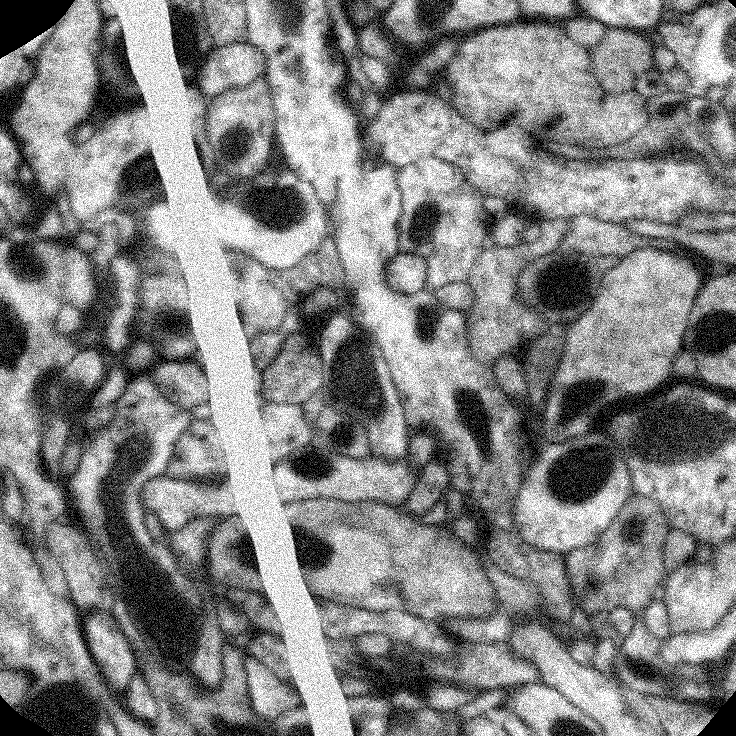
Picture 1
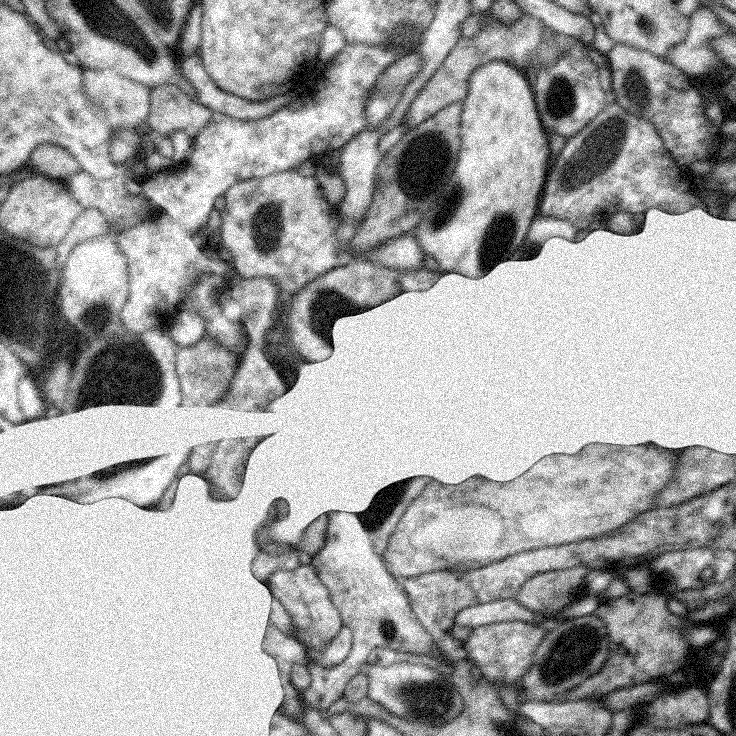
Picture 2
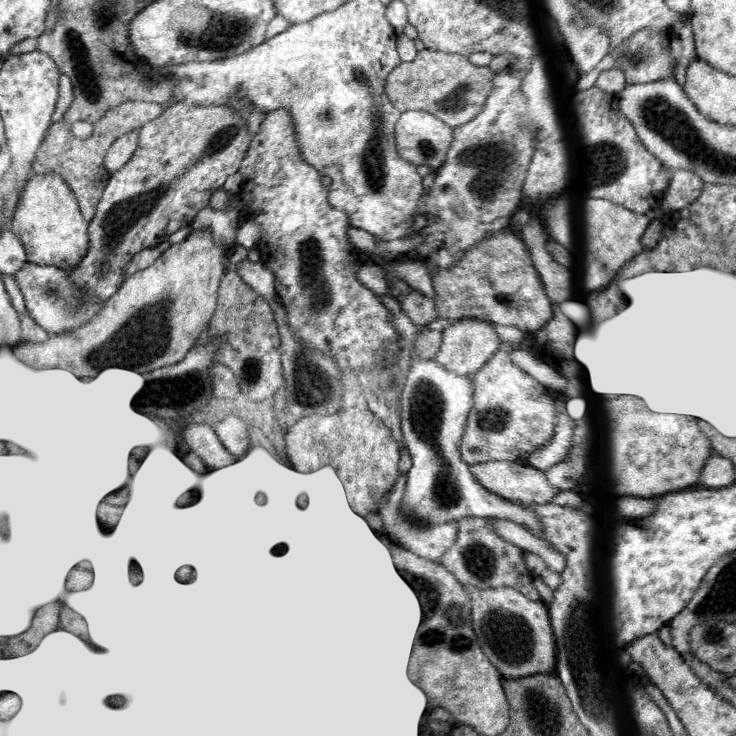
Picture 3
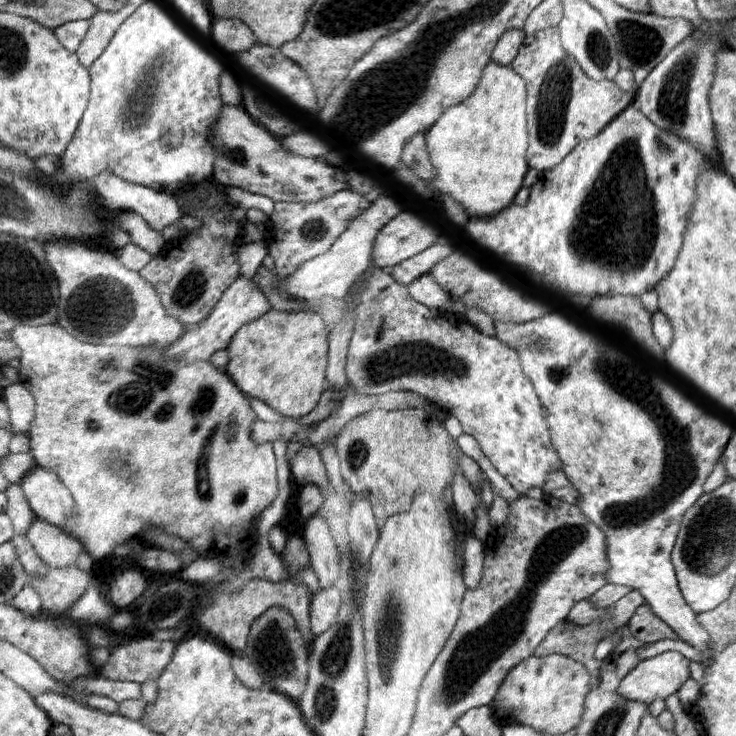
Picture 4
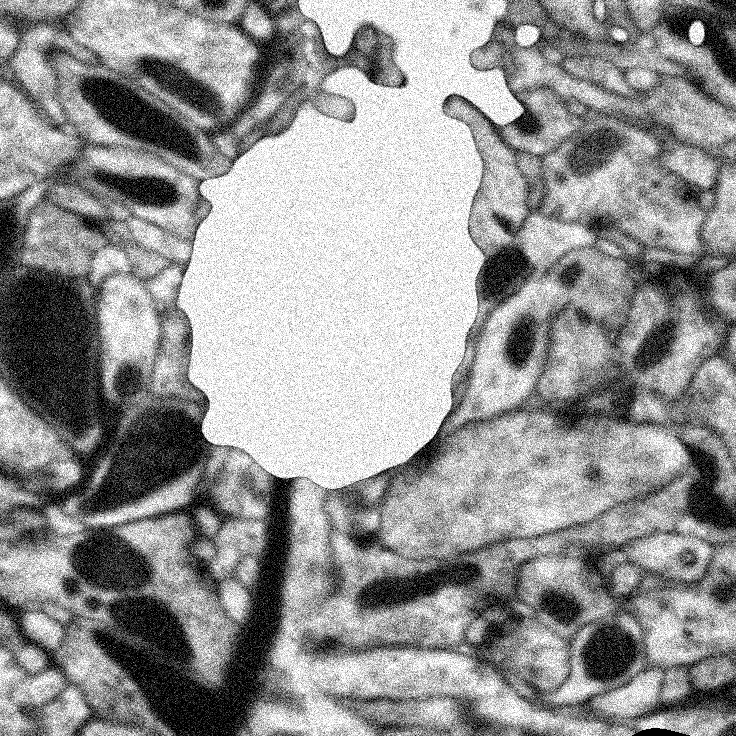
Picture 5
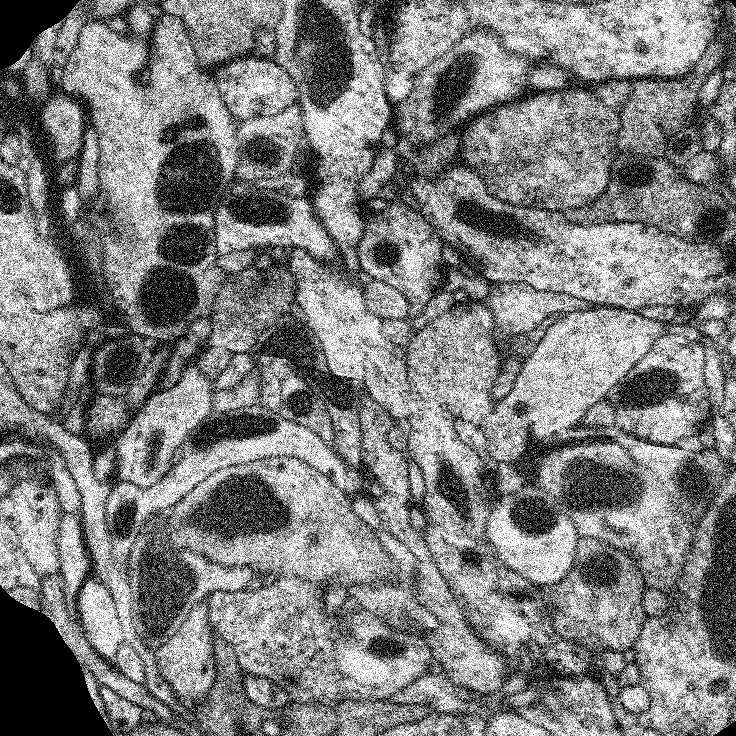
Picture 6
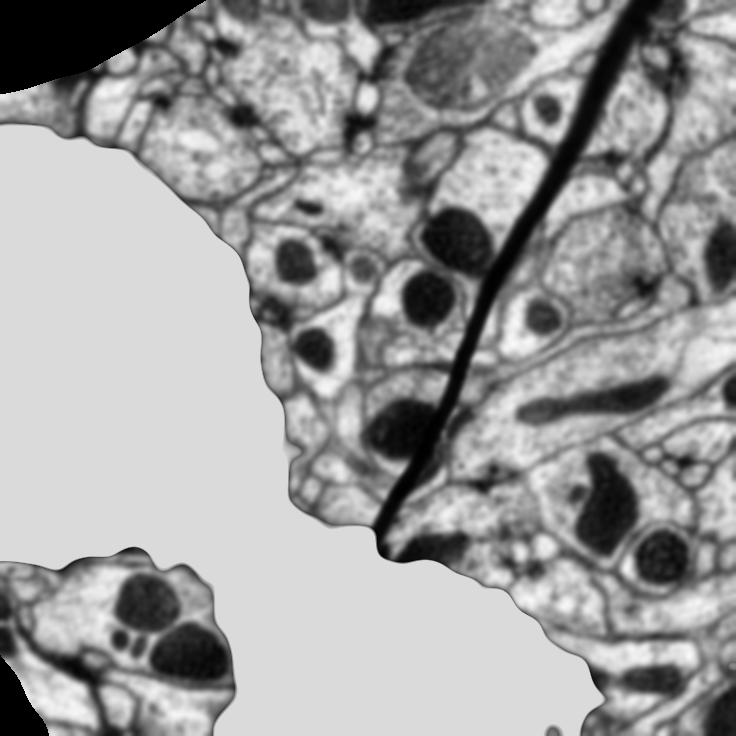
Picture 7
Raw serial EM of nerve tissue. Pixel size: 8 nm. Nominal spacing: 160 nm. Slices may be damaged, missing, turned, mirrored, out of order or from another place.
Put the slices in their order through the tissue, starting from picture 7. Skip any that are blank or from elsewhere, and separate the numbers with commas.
7, 5, 2, 1, 6, 3, 4

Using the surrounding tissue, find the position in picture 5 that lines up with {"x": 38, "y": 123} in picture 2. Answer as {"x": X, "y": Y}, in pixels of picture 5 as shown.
{"x": 28, "y": 165}

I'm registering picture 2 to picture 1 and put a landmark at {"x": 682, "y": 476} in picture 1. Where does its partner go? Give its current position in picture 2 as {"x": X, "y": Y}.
{"x": 598, "y": 194}

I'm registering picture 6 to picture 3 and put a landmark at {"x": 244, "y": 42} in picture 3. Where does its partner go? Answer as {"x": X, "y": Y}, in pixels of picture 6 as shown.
{"x": 453, "y": 727}

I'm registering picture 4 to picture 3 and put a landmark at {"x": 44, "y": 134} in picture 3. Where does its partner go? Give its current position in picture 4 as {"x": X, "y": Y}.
{"x": 610, "y": 672}

